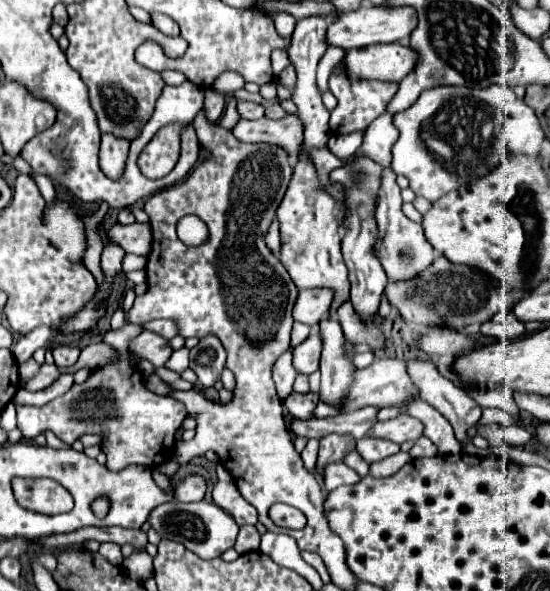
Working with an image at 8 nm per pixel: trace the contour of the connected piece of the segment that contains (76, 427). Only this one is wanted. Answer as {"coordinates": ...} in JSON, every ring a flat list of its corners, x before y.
{"coordinates":[[125,325,107,331,103,335,103,343,113,347,119,359,95,369,85,383,75,383,65,395,49,401,43,407,17,407,17,425,23,437,31,439,45,429,51,429,63,443,73,445,73,441,77,441,81,435,99,435,101,449,107,455,107,467,111,471,121,471,123,467,133,463,143,467,155,467,167,461,173,453,175,431,179,429,187,413,179,401,155,395,145,389,141,373,133,369,133,361,123,359,123,349,127,347,129,339,139,333,139,325]]}

